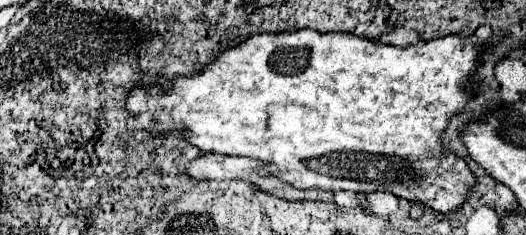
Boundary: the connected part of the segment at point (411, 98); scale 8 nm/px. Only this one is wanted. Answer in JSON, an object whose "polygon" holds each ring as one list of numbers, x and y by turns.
{"polygon":[[480,27,476,31,476,35,472,37,444,37,444,39,434,39,434,41,420,41,416,45,410,45,410,47,394,47,394,45,384,45,384,43,374,43,374,41,368,41,364,37,356,37,356,35,350,35,350,33,318,33,318,31,312,31,312,29,296,29,296,31,282,31,282,33,264,33,264,35,254,35,246,41,242,41,240,45,232,47,232,49,226,49,224,53,220,53,216,59,212,59,204,71,196,73,196,75,190,75,190,77,176,77,172,79,172,87,170,89,164,89,160,83,158,83,158,77,154,77,148,85,138,85,138,87,132,87,128,91,128,97,126,97,126,111,130,113,128,117,128,133,134,133,134,131,148,131,152,137,166,137,170,133,190,133,186,135,186,141,194,147,198,147,200,151,206,151,206,153,220,153,220,155,244,155,244,157,252,157,252,159,258,159,262,163,270,163,270,173,274,177,280,177,282,181,294,185,294,187,300,187,300,189,306,189,306,187,318,187,318,189,326,189,326,191,340,191,340,189,350,189,350,191,356,191,356,193,368,193,368,191,386,191,386,193,392,193,396,197,404,197,404,199,410,199,410,201,418,201,418,203,424,203,440,213,448,213,448,211,456,211,456,207,460,207,468,195,468,191,472,189,474,185,474,175,470,173,468,165,460,159,460,157,452,157,452,155,444,155,440,153,440,133,444,133,450,117,454,113,460,113,466,103,468,103,468,97,470,97,470,75,476,73,476,67,478,67,478,51,480,51,480,45,484,45,488,39,492,37,492,31,488,27]]}

